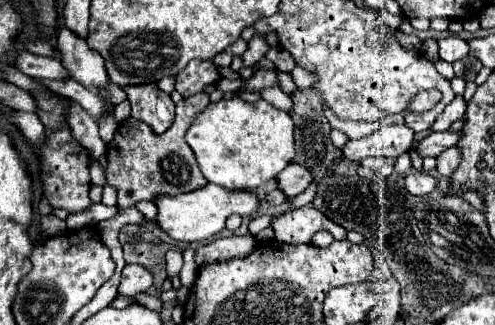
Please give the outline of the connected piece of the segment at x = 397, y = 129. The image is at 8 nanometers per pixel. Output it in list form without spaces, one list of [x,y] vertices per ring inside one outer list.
[[[406,124],[380,126],[376,132],[372,132],[366,138],[348,140],[348,144],[342,148],[342,154],[352,162],[358,162],[368,156],[398,158],[400,154],[410,150],[412,140],[414,140],[414,130],[408,128]]]

